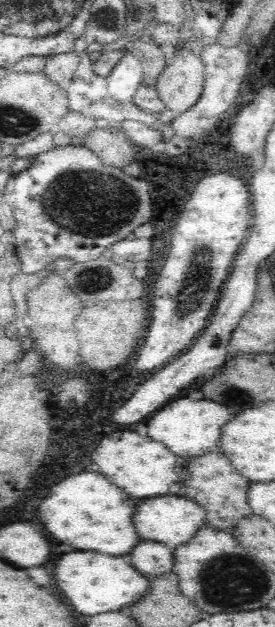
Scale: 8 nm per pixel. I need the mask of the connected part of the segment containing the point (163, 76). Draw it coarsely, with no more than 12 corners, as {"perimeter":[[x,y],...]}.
{"perimeter":[[179,46],[158,75],[158,96],[177,115],[199,101],[205,65]]}

